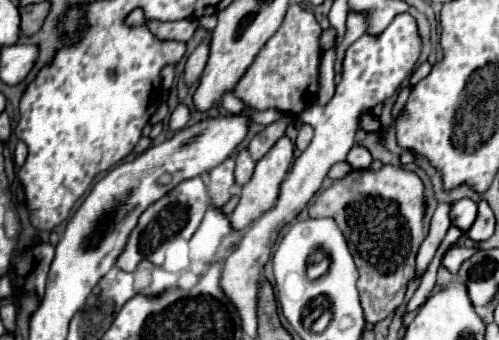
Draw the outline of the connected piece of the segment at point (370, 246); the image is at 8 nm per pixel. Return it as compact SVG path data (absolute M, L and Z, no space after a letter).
M383 164L381 170L351 170L345 178L319 192L309 206L311 218L331 216L343 230L349 250L359 270L359 294L365 320L375 324L395 312L405 298L409 280L415 278L415 256L423 236L423 218L427 202L423 182L415 172L401 166Z

